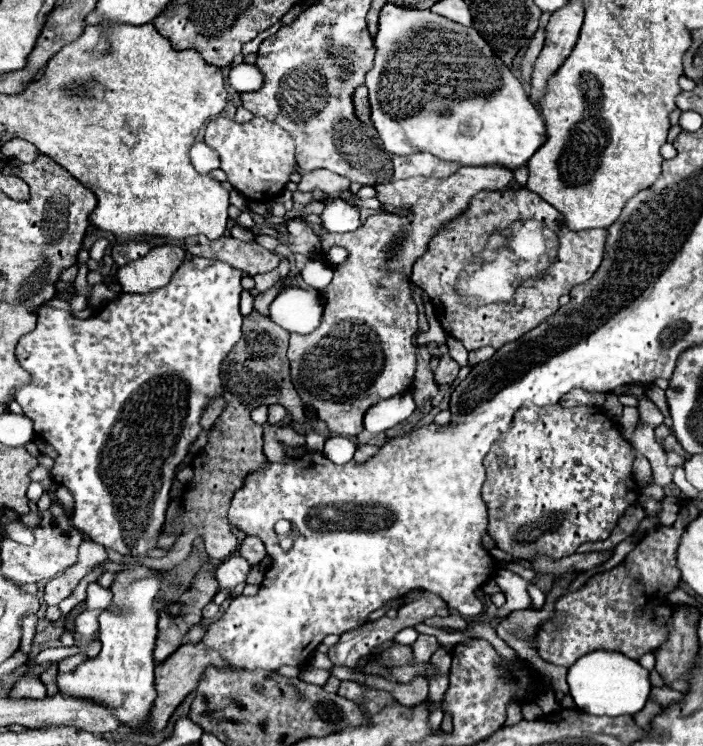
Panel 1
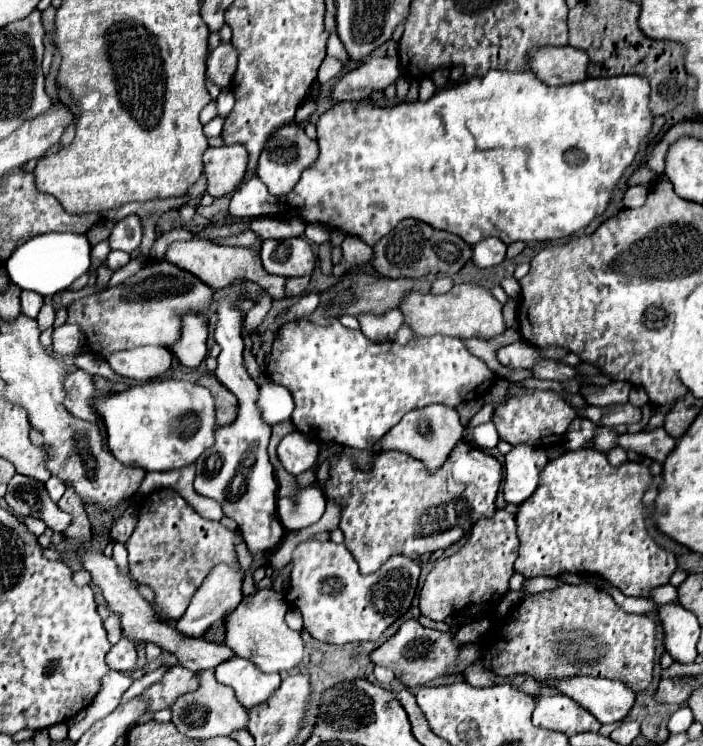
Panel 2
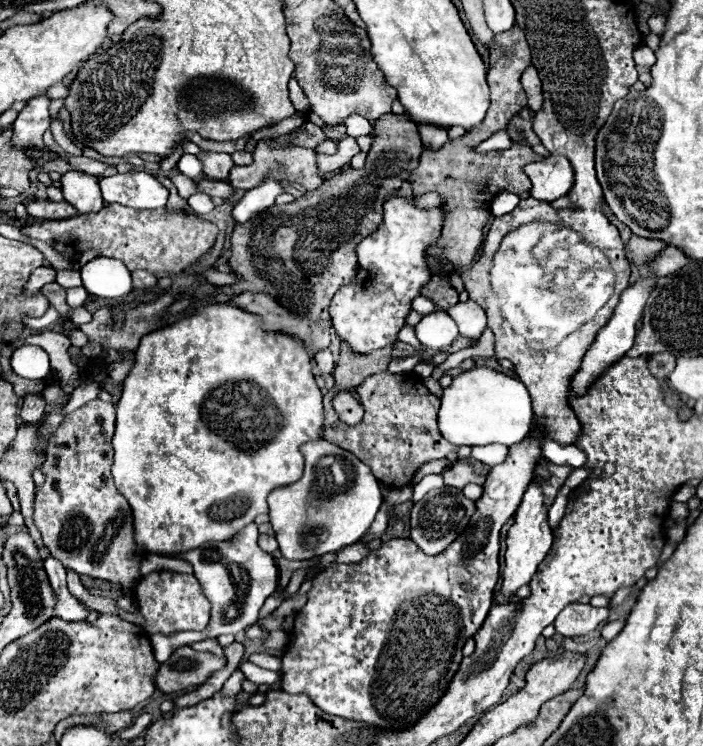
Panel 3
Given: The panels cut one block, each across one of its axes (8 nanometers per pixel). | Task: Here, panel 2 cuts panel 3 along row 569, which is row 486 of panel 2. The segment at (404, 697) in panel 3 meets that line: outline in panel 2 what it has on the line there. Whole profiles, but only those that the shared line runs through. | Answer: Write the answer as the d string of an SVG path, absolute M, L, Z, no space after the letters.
M464 440L436 474L426 472L418 460L396 450L378 452L370 472L356 470L350 460L336 456L330 458L330 464L330 480L324 492L342 504L338 528L344 532L344 542L364 574L378 570L394 554L406 554L416 560L422 554L452 546L480 518L496 512L494 500L502 482L500 462Z

